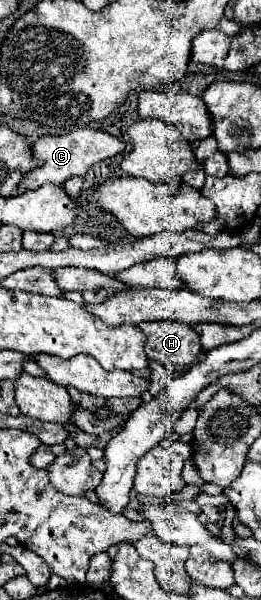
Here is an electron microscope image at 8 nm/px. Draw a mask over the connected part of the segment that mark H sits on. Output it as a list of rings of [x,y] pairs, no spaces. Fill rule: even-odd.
[[[155,321],[139,323],[139,327],[147,335],[145,353],[151,361],[157,361],[165,367],[185,367],[203,355],[201,341],[191,325],[175,321]]]

